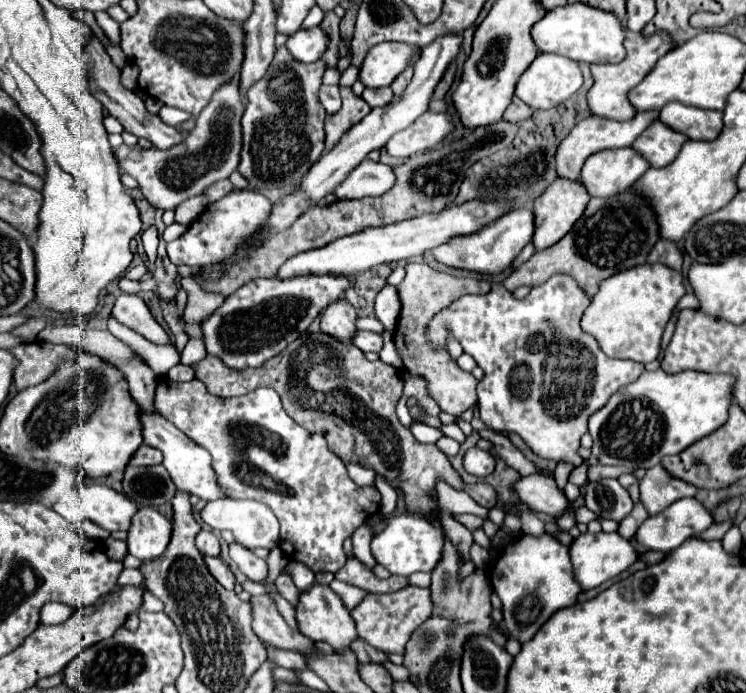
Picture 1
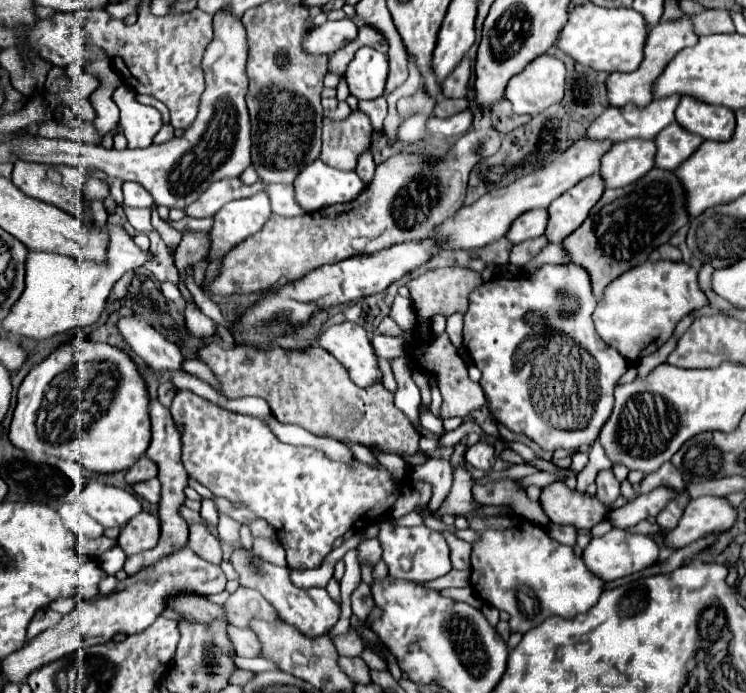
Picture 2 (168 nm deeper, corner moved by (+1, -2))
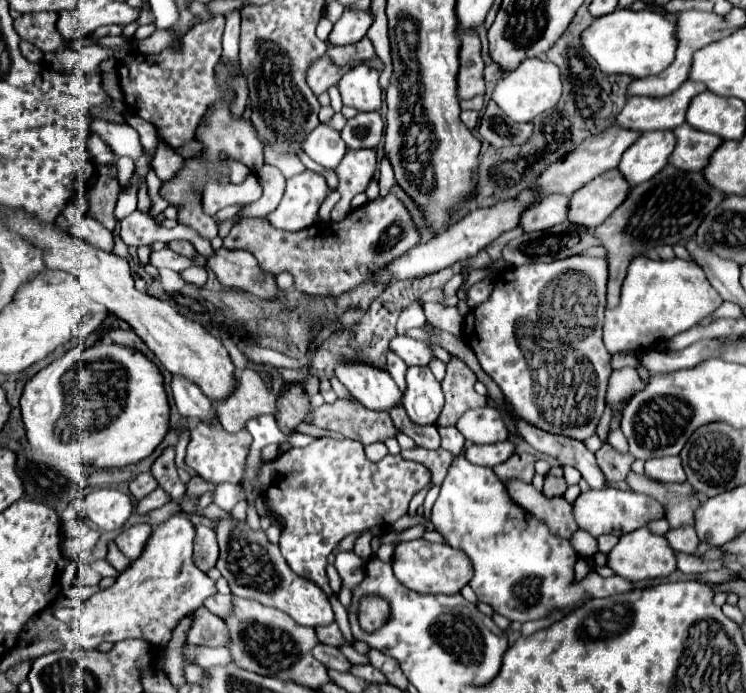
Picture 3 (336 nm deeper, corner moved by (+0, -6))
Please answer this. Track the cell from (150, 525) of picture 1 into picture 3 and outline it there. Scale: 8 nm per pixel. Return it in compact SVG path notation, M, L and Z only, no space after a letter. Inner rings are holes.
M135 524L127 530L123 530L117 538L115 538L115 544L117 548L131 560L135 560L141 552L143 552L143 546L147 542L147 538L151 536L153 528L149 524Z

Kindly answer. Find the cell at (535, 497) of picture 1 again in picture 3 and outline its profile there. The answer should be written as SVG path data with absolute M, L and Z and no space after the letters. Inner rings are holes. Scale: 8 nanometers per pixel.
M603 488L603 490L589 490L583 492L577 502L573 504L575 510L575 520L581 530L589 532L591 536L599 538L601 534L613 534L613 536L623 536L633 530L639 530L647 526L653 520L663 518L663 506L655 502L655 498L647 498L645 494L637 492L625 492L617 488Z

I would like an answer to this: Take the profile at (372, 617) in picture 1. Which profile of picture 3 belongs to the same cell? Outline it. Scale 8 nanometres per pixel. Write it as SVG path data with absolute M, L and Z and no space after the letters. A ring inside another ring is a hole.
M339 552L335 560L335 568L347 588L359 584L363 580L365 560L361 560L355 552Z

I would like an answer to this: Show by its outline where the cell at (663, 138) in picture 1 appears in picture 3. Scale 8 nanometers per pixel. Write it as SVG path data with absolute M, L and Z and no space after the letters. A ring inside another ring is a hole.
M681 124L673 130L677 136L677 146L669 158L669 164L679 166L679 170L701 172L707 164L711 154L719 148L723 138L707 132L699 132L689 124Z

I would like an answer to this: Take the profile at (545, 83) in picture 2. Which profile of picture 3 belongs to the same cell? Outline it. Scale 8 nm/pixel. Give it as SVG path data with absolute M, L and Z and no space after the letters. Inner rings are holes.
M539 58L523 60L515 70L507 72L493 88L493 100L509 118L515 118L515 122L531 122L545 110L551 110L559 102L559 98L561 98L559 66Z

